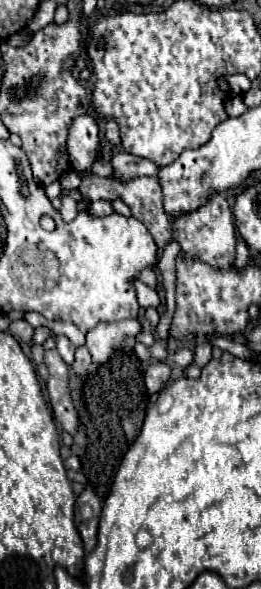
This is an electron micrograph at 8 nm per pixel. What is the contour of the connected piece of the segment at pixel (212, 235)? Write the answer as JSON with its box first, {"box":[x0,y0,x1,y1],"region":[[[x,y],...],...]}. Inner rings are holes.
{"box":[173,194,237,270],"region":[[[221,194],[211,196],[209,204],[197,208],[197,212],[191,212],[189,216],[181,216],[181,220],[173,224],[173,240],[179,242],[185,258],[201,260],[213,268],[227,270],[235,262],[235,244],[237,244],[233,212],[227,200]]]}

